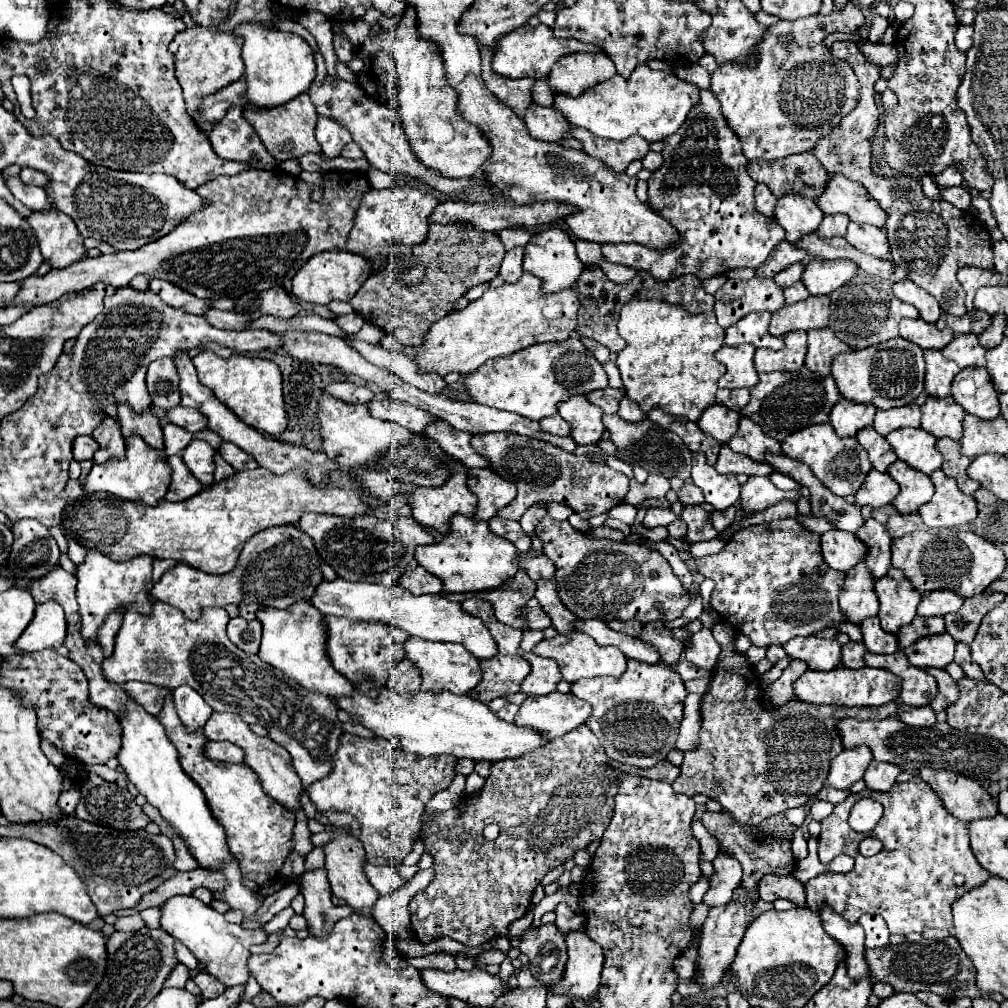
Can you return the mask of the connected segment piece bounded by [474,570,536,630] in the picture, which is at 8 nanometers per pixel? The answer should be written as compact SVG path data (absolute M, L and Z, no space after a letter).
M522 570L516 572L516 576L512 576L512 580L508 580L508 584L500 586L500 588L492 588L488 592L478 592L474 596L480 596L482 600L488 600L494 606L496 618L504 624L510 624L514 628L526 630L526 622L522 618L518 618L518 608L524 606L536 590L536 582L532 578L528 578Z

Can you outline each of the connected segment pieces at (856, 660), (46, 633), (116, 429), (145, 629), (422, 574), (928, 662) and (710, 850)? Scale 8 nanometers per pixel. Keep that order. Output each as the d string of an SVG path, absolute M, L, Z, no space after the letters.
M850 640L848 644L842 646L842 662L840 664L846 668L852 668L852 670L864 668L864 652L866 652L866 648L862 642Z
M50 600L36 606L36 616L32 618L32 624L28 624L24 636L16 640L16 648L26 652L54 648L56 652L66 656L68 650L64 648L64 638L66 638L66 620L62 606Z
M104 416L104 424L92 432L94 440L98 440L100 448L94 454L94 462L106 462L112 456L122 456L124 454L124 436L120 432L120 424L112 416Z
M154 604L154 612L150 616L142 616L134 610L124 614L120 630L116 634L116 648L108 660L104 660L104 676L110 682L124 684L130 680L150 682L156 686L166 686L176 690L180 684L188 684L216 710L216 712L234 712L246 724L264 724L268 728L270 740L286 748L292 756L294 768L302 778L304 786L324 778L332 770L332 754L338 750L338 738L342 736L342 724L336 718L336 704L328 700L328 696L320 696L316 692L308 692L300 688L296 680L288 680L278 668L262 662L258 654L246 654L244 650L236 648L226 636L226 624L230 616L224 608L204 608L202 616L192 622L184 618L184 614L166 604Z
M422 566L414 568L412 572L410 570L404 572L404 576L400 576L400 586L410 590L412 594L440 594L442 592L440 578L426 572Z
M944 632L940 636L924 636L924 640L916 640L916 644L908 646L904 652L912 666L918 668L944 668L954 658L956 640Z
M696 820L692 824L692 830L694 830L694 836L696 840L700 842L700 848L702 848L702 860L712 860L716 854L718 854L718 848L720 848L720 842L716 840L716 836L712 836L700 820Z

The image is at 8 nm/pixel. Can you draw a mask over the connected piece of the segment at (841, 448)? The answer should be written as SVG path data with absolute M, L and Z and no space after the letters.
M814 424L808 428L802 428L800 432L794 432L782 442L782 452L790 456L792 460L806 462L814 476L836 496L850 496L856 494L866 478L866 474L872 470L872 462L868 460L868 452L860 446L856 438L842 438L834 432L830 424Z

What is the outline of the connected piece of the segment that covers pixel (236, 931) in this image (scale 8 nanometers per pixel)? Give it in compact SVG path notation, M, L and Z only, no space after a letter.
M174 896L160 906L160 928L170 936L178 938L200 962L206 962L206 972L216 976L224 986L244 984L250 976L246 960L250 958L248 948L252 944L264 944L268 934L264 930L244 930L238 924L226 922L226 918L214 908L206 906L194 896Z

